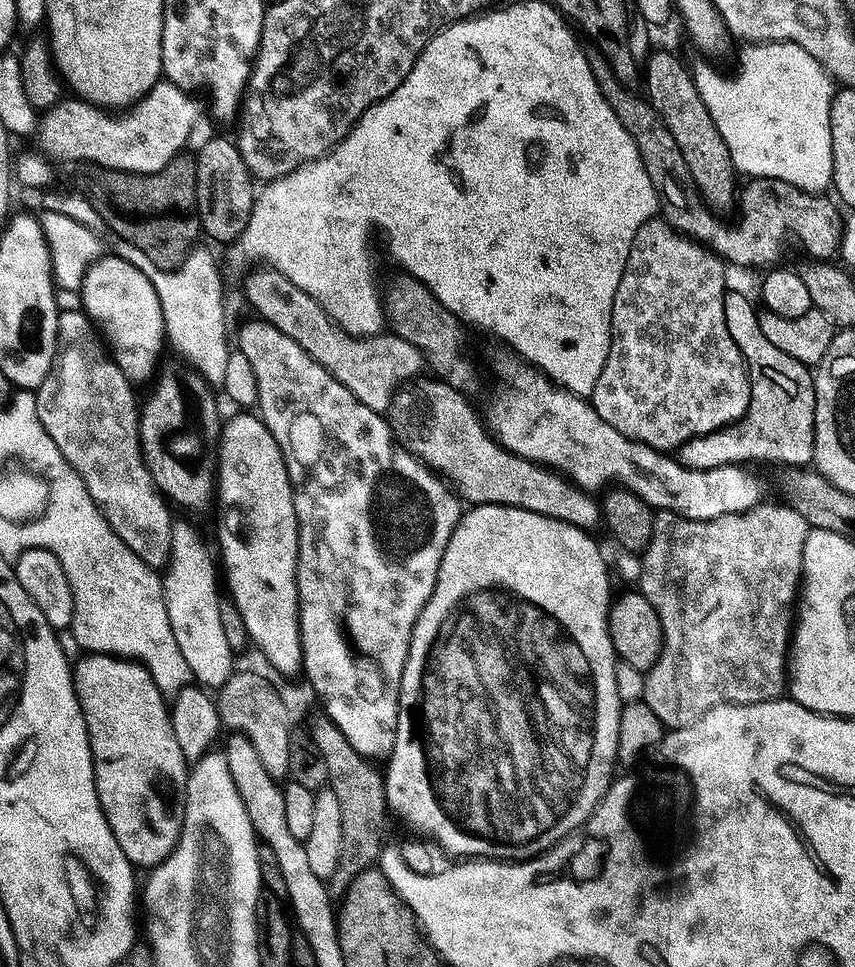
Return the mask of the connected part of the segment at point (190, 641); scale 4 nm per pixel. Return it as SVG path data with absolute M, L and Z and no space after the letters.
M190 526L173 527L172 555L162 586L171 630L179 651L186 658L199 685L208 690L219 690L236 672L234 653L222 625L223 603L218 592L218 566L210 556L199 534Z

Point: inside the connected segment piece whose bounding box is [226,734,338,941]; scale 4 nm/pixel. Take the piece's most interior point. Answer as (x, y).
(263, 796)

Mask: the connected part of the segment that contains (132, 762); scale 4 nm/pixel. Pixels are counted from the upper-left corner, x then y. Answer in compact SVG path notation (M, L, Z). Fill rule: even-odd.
M88 654L83 657L85 660L75 665L74 679L76 681L76 697L80 703L80 712L84 715L84 721L88 727L88 741L92 743L92 760L96 764L96 789L98 790L98 798L100 804L104 808L104 812L108 816L108 824L112 827L112 833L118 838L118 842L122 846L122 850L126 854L126 858L137 869L153 870L164 860L170 858L172 852L180 842L181 833L181 821L178 816L168 809L166 801L160 797L160 792L156 789L156 779L159 776L180 776L185 775L184 767L186 767L186 761L182 749L180 749L179 743L175 738L175 730L172 728L172 721L170 719L170 708L166 703L166 697L163 692L160 691L160 687L156 685L156 677L141 663L133 662L131 659L121 658L111 654Z

